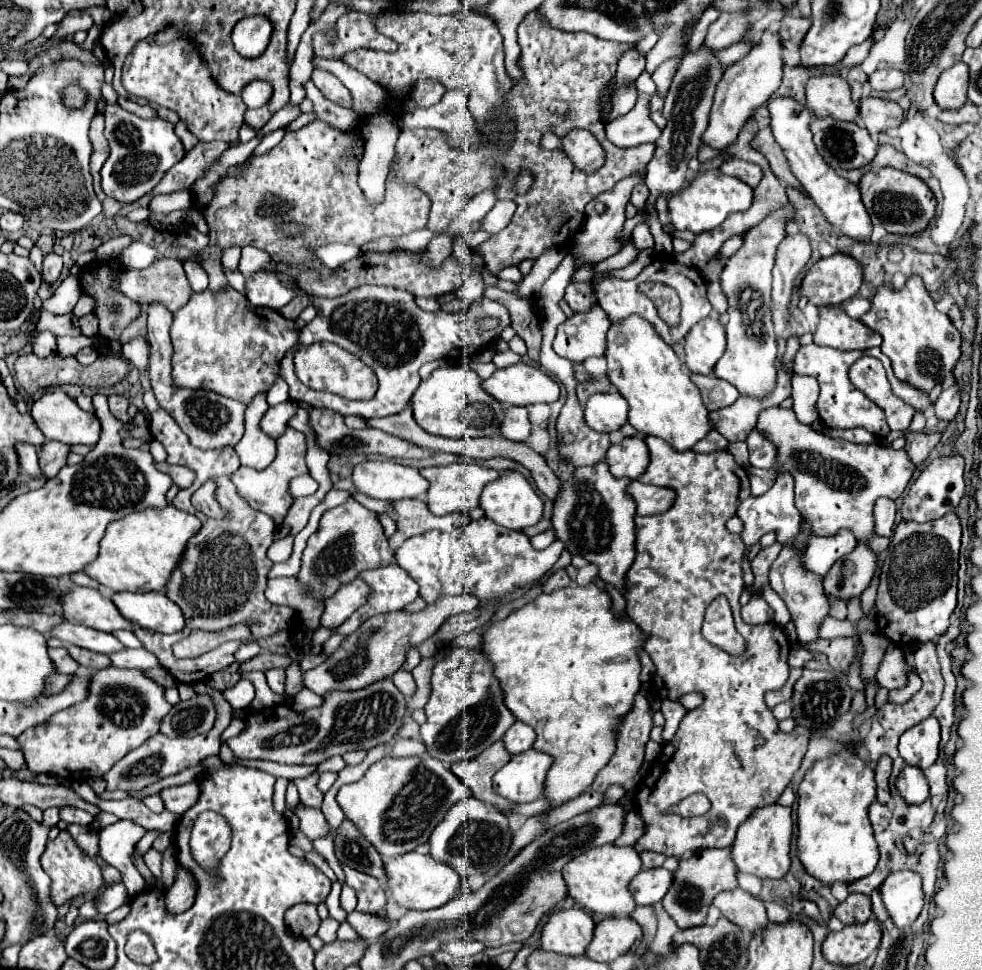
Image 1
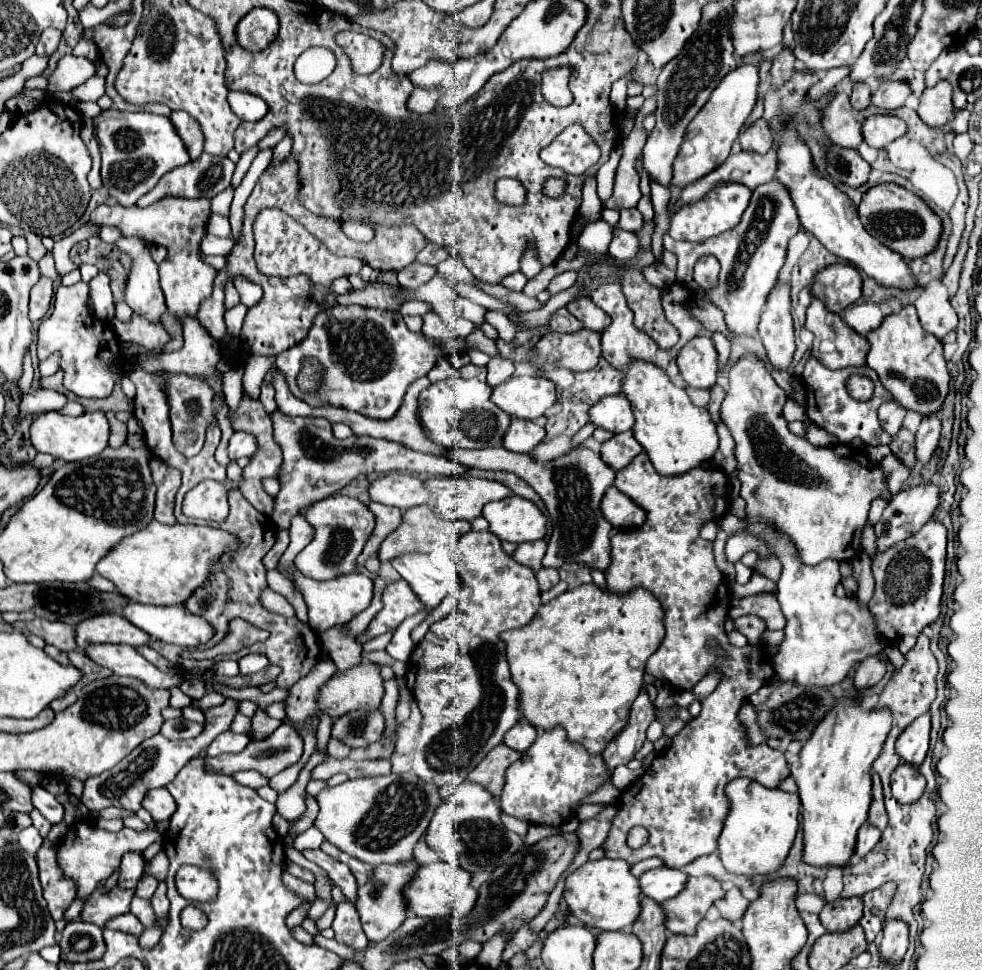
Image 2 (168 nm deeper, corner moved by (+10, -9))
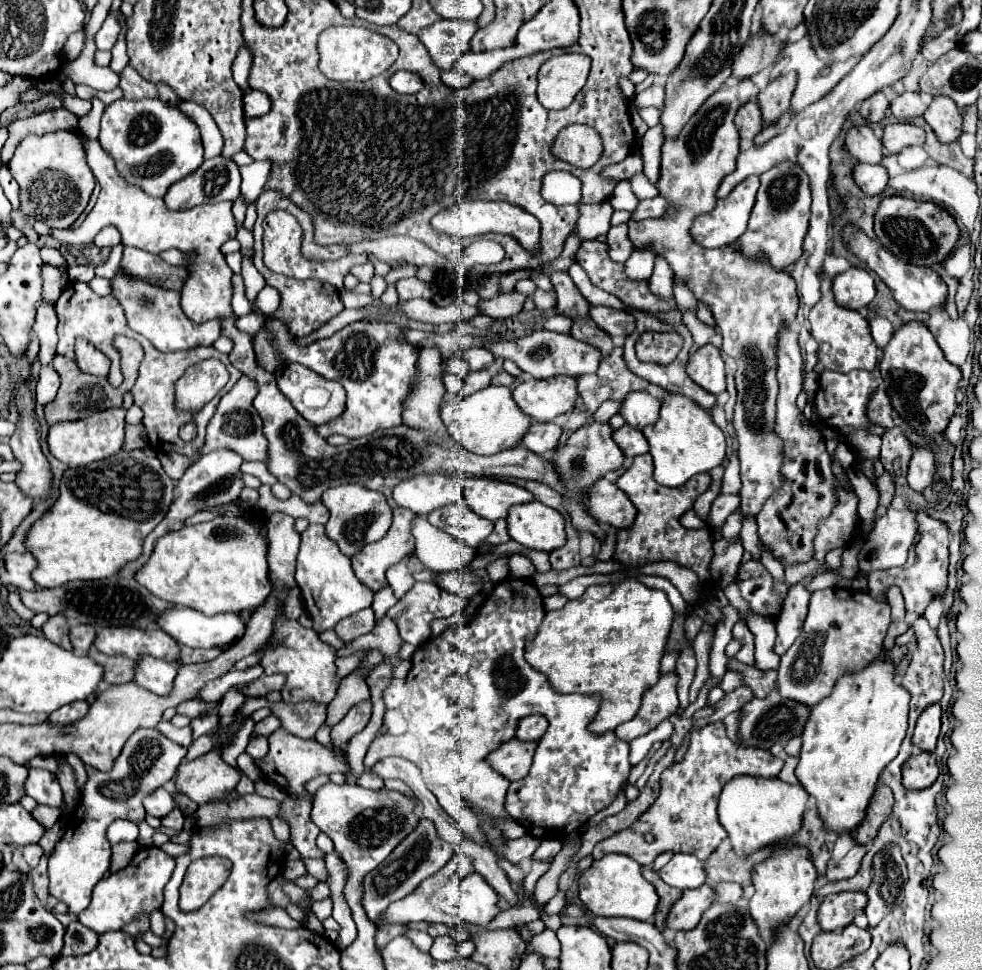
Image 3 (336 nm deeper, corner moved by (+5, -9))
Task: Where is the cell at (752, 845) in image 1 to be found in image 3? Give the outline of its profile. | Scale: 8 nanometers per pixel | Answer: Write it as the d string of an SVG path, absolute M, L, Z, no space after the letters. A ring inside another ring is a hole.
M737 776L725 784L719 798L719 822L729 834L731 846L739 856L749 856L763 846L787 842L799 832L809 794L801 784L787 784L779 778Z

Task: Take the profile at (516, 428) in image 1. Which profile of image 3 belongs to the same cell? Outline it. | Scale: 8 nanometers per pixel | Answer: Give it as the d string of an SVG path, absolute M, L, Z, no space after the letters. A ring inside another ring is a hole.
M533 422L531 428L527 430L527 434L523 436L521 444L529 450L533 450L535 454L551 454L553 450L557 450L559 446L559 438L561 438L563 428L557 424L539 424Z

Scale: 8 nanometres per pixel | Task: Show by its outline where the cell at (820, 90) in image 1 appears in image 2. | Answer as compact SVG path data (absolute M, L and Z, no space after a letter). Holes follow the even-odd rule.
M834 94L828 106L820 110L820 122L826 136L844 148L856 148L862 142L862 126L852 116L850 98L846 94Z

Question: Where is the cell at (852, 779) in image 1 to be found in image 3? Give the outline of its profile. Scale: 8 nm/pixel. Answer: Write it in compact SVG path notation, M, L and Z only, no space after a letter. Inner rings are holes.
M875 660L869 662L865 670L857 670L855 674L841 674L831 694L811 708L811 718L807 718L807 726L801 734L803 746L795 776L815 798L819 816L831 830L841 832L841 828L845 828L847 832L851 832L861 824L879 774L897 756L901 740L905 738L909 698L909 692L895 682L893 660Z

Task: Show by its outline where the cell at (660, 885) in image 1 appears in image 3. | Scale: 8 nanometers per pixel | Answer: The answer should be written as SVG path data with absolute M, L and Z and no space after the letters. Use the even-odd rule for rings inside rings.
M673 854L667 866L659 870L659 876L669 884L679 890L685 888L697 888L707 882L707 872L705 866L695 854Z

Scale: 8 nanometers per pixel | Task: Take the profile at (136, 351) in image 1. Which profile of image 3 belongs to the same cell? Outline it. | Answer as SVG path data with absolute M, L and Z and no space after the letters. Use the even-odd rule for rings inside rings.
M127 392L124 394L121 408L106 409L89 418L83 418L79 422L61 422L61 424L51 426L49 436L47 436L51 454L67 466L87 466L91 462L99 462L103 458L109 458L111 454L117 454L123 448L125 415L133 403L132 395Z

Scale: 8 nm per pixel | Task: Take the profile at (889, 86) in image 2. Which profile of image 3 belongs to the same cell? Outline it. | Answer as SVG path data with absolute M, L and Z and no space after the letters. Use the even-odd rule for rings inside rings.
M905 92L897 100L891 102L891 114L899 120L923 116L925 110L927 110L927 104L921 100L921 96L917 92Z

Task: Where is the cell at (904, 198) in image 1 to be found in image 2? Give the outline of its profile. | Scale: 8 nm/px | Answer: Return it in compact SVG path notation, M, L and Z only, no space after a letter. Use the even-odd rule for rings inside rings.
M882 184L870 188L862 196L858 216L870 236L880 240L890 250L902 254L902 258L906 260L914 260L918 256L926 256L928 252L932 252L942 232L940 218L928 208L928 204L898 184Z

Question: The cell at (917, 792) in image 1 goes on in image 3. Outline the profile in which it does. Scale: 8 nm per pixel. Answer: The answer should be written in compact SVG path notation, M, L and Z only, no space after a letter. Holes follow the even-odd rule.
M919 752L903 764L903 786L909 790L923 790L931 786L939 776L937 760L933 752Z

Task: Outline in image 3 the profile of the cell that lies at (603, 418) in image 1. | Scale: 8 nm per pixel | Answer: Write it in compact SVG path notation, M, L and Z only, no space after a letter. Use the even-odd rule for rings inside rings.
M631 392L623 400L623 406L619 412L623 414L623 418L629 426L641 430L659 420L661 404L663 404L663 400L653 398L649 392Z

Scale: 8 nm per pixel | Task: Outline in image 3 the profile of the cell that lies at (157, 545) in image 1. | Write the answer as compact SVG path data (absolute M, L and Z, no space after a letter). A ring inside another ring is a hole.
M217 516L211 522L183 526L181 530L167 532L163 538L159 538L151 558L137 572L137 582L161 600L189 606L207 616L215 616L223 612L239 614L243 610L253 610L259 604L263 604L271 592L271 582L267 578L269 574L267 550L269 550L267 536L259 532L255 522L243 516Z

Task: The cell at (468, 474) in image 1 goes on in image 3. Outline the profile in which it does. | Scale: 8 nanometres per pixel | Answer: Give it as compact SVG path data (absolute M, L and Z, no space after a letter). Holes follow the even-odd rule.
M467 476L463 478L461 486L463 486L467 506L475 514L493 522L499 518L507 518L507 512L511 506L527 504L535 500L531 492L527 492L525 488L517 484L495 480L495 478L485 478L485 476L481 478Z

